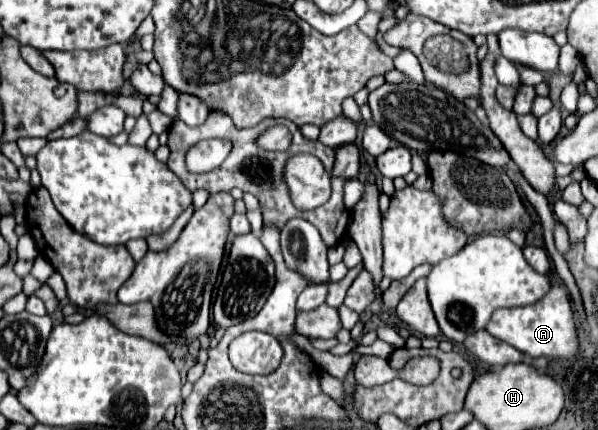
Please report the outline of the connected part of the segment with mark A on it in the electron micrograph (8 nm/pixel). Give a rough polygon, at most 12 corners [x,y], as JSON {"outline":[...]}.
{"outline":[[567,290],[495,310],[485,330],[529,358],[569,360],[579,338]]}

